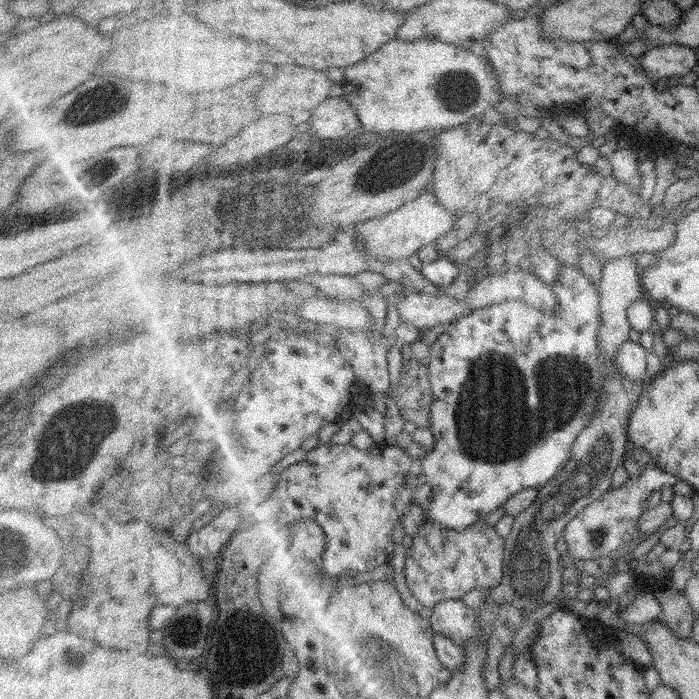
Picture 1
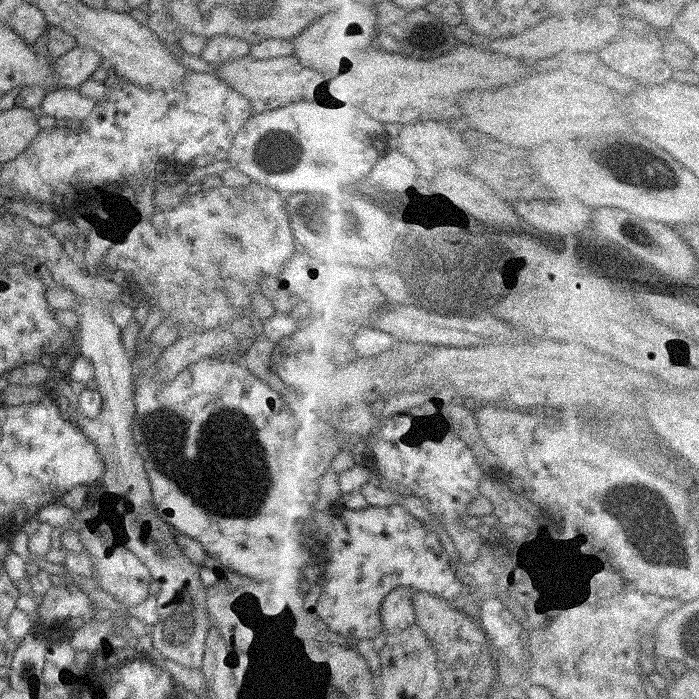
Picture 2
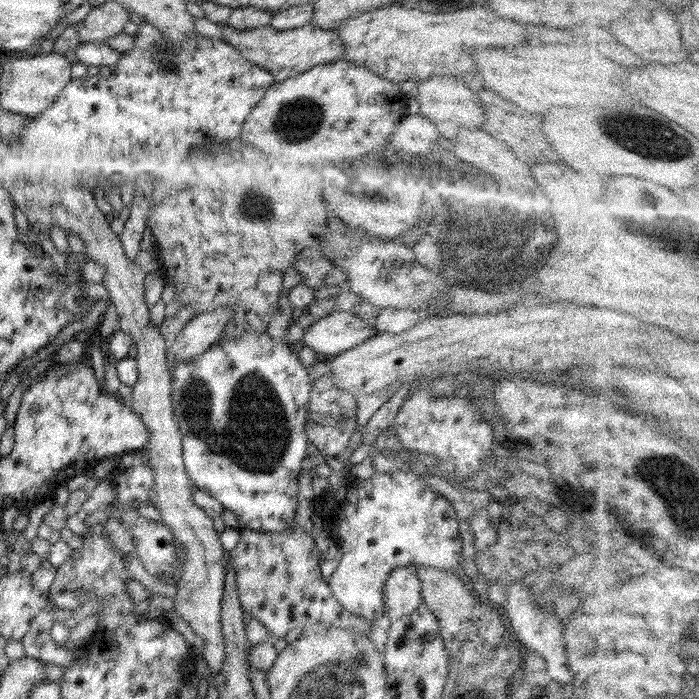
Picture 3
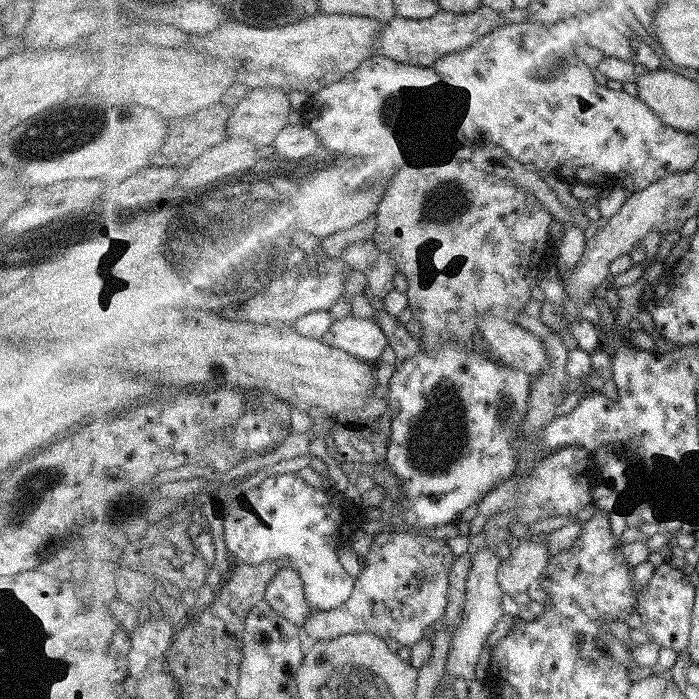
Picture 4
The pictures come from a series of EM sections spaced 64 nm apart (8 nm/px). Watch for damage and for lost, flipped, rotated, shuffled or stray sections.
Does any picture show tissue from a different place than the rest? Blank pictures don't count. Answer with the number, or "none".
none

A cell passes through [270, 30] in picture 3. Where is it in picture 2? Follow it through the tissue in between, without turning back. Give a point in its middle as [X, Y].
[269, 85]

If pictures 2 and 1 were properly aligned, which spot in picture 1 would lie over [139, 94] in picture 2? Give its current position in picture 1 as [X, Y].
[605, 43]

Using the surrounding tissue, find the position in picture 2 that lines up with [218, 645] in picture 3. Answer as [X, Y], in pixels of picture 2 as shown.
[204, 684]

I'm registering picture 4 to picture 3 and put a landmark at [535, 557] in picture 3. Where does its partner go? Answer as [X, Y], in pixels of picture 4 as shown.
[157, 559]

